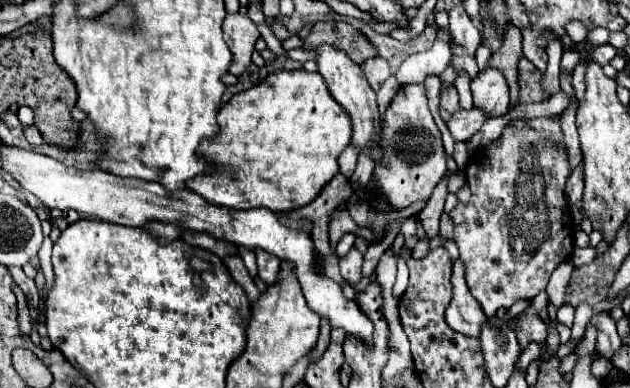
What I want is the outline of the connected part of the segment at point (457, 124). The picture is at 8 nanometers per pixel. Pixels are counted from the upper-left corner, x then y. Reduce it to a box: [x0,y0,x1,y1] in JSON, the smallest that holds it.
[446,108,488,142]

